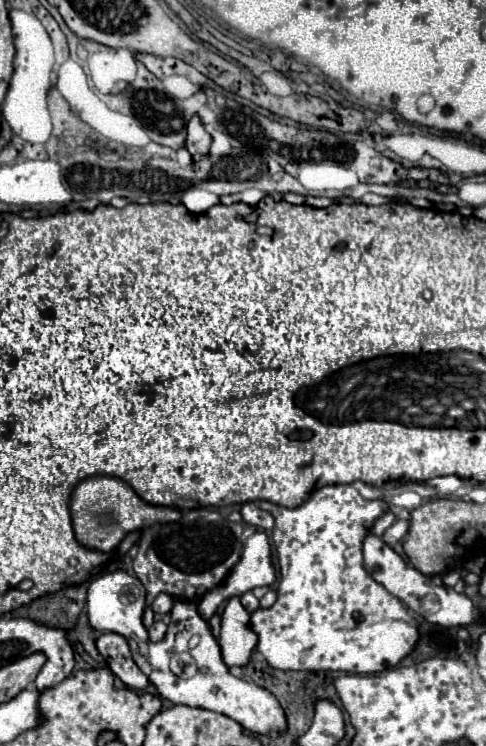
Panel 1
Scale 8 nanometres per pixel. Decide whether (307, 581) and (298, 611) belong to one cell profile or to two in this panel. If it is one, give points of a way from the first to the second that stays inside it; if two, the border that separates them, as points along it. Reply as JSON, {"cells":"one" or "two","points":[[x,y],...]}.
{"cells":"one","points":[[299,598]]}

